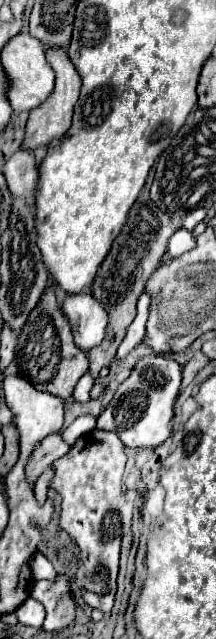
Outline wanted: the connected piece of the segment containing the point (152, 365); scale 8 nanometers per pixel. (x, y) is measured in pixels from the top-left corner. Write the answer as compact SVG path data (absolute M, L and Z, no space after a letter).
M151 354L137 362L131 376L119 386L109 406L97 418L99 430L115 432L121 442L129 448L155 448L171 436L173 426L173 406L181 386L181 366L177 360Z

